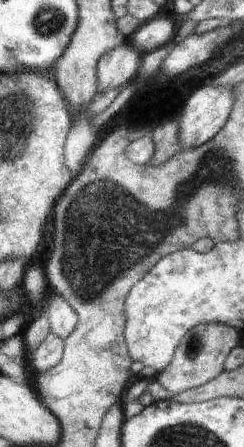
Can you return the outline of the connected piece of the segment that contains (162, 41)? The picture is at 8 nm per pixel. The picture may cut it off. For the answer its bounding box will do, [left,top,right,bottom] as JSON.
[128,16,177,54]

